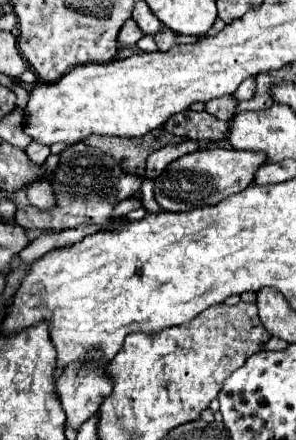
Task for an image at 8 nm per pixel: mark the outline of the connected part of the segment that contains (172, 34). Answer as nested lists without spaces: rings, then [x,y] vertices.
[[[162,27],[162,29],[156,33],[154,41],[158,43],[158,49],[160,49],[160,51],[166,51],[166,49],[172,49],[172,47],[182,45],[182,43],[196,43],[198,39],[196,39],[196,37],[188,37],[188,35],[178,35],[176,31],[170,31],[168,27]]]

